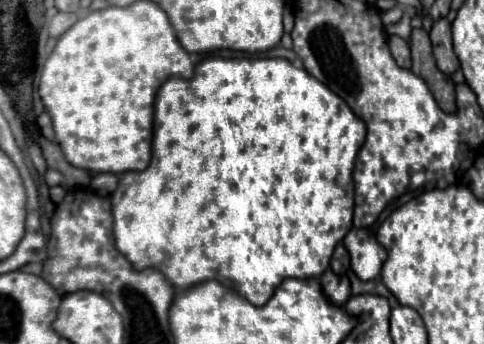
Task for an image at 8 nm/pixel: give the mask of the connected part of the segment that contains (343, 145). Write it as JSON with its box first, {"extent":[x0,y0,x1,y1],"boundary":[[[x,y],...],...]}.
{"extent":[110,56,366,306],"boundary":[[[210,56],[196,66],[196,76],[190,80],[170,78],[162,84],[156,96],[154,110],[154,142],[152,162],[144,172],[124,172],[118,188],[110,196],[113,217],[112,233],[116,248],[136,268],[156,268],[176,290],[188,290],[206,280],[218,280],[220,284],[236,290],[254,306],[264,306],[272,298],[276,286],[284,278],[316,278],[330,266],[332,248],[348,234],[354,212],[354,182],[352,170],[356,154],[366,138],[364,122],[348,108],[348,104],[336,96],[328,86],[312,78],[306,70],[292,66],[284,58],[220,58]]]}

